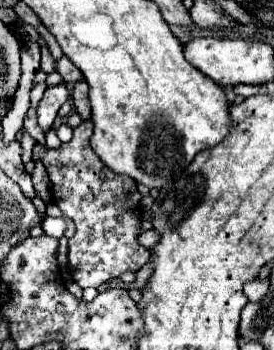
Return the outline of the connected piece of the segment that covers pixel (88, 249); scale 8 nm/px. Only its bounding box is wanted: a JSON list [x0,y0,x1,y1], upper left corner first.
[34,120,150,288]

